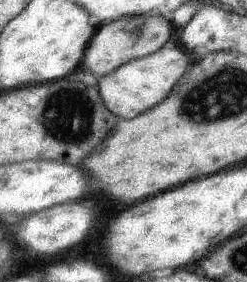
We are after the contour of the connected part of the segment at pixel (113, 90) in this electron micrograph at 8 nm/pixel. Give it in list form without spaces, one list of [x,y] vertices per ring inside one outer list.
[[[161,47],[155,53],[133,59],[121,65],[119,69],[103,77],[97,77],[97,88],[102,94],[105,106],[120,119],[134,119],[146,110],[159,105],[171,94],[181,76],[187,72],[189,56],[183,48],[165,50]]]

